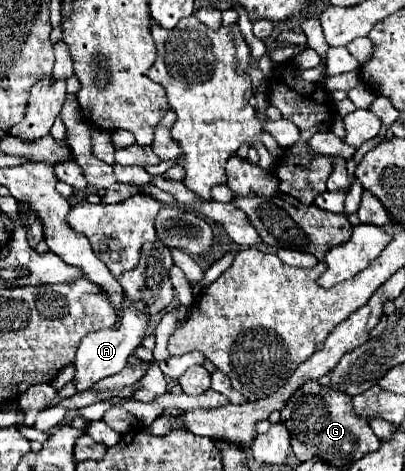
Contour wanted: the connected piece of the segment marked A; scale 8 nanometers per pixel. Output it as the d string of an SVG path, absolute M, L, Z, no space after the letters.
M125 299L125 311L123 317L109 329L103 331L95 331L91 335L85 335L79 349L77 349L77 357L75 357L75 377L73 383L77 387L77 391L87 391L91 389L97 381L119 373L125 365L127 359L133 355L135 347L141 345L143 335L149 327L149 319L147 319L147 307L143 307L143 303L127 303Z

